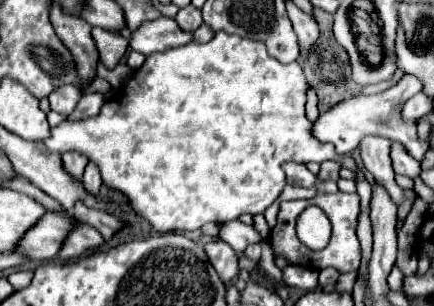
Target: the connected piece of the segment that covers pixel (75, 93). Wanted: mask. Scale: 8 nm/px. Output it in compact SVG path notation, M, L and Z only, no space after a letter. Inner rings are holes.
M61 85L59 89L55 89L55 93L49 95L49 103L51 103L53 111L69 115L75 109L79 97L81 97L81 89L79 87L75 87L75 85Z

